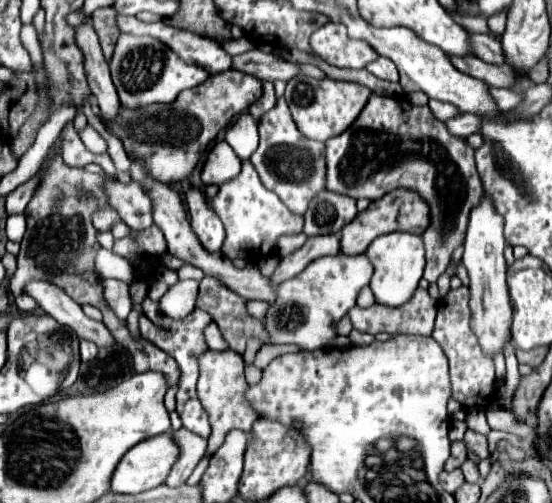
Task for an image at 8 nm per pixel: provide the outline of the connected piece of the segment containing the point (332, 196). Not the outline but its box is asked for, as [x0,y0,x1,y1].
[304,189,356,237]

